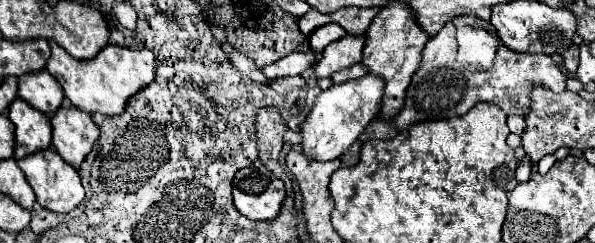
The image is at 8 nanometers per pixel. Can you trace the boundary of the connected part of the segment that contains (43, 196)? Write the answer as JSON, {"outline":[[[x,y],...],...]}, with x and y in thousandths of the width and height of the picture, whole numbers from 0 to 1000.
{"outline":[[[76,609],[72,626],[62,626],[59,642],[42,642],[29,675],[39,700],[52,774],[59,782],[62,831],[72,856],[79,856],[86,872],[119,872],[143,815],[143,782],[136,765],[136,733],[129,716],[129,700],[119,691],[89,609]]]}

